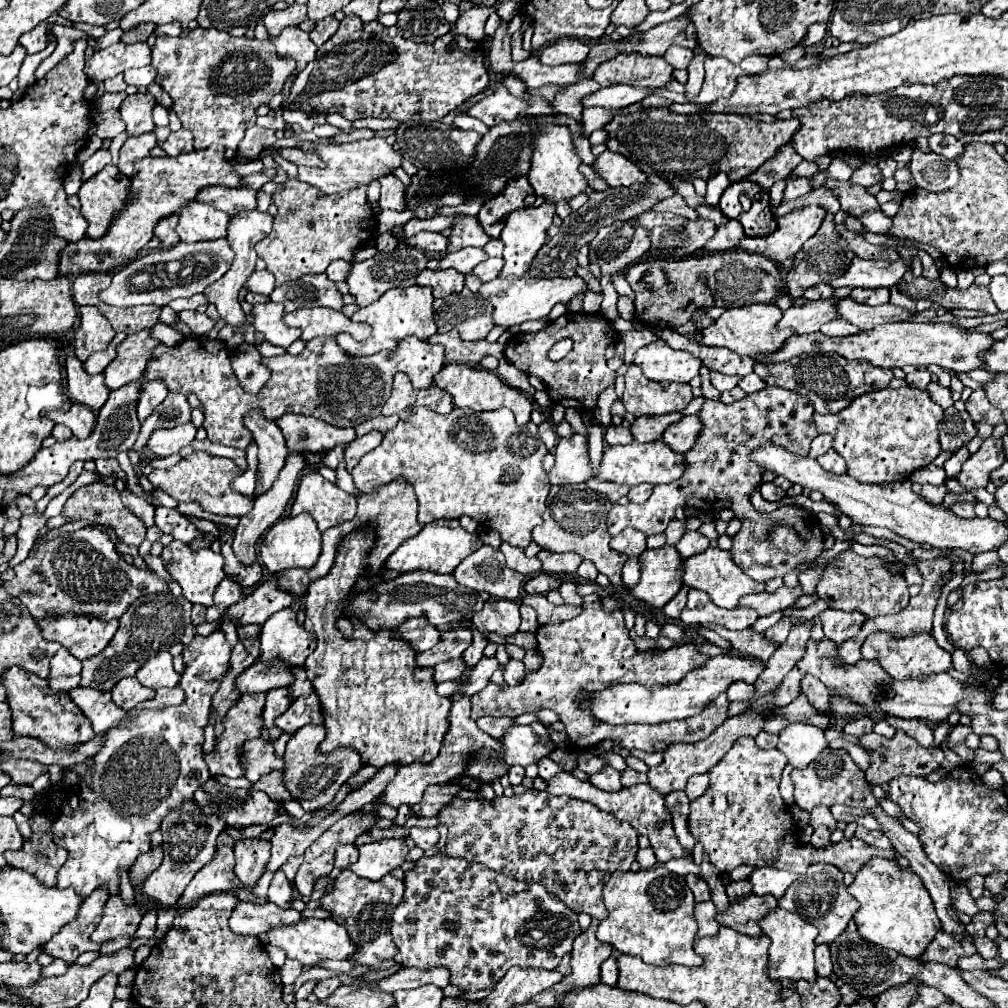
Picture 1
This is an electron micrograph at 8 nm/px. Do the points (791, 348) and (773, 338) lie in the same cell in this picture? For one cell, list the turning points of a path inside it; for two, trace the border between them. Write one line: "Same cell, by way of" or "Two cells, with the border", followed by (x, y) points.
Two cells, with the border (753, 358), (753, 356), (759, 354), (773, 354), (777, 350), (780, 350), (780, 347), (783, 347), (783, 344), (793, 334)

